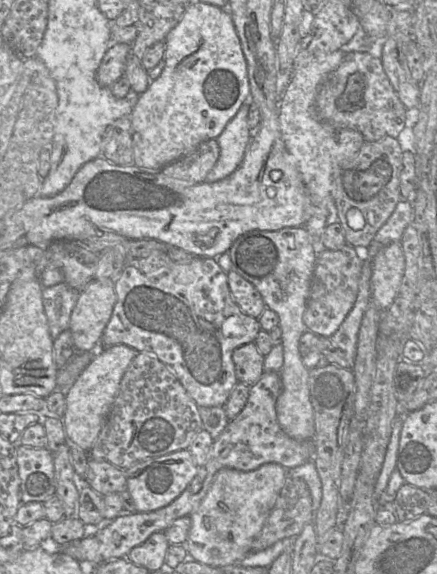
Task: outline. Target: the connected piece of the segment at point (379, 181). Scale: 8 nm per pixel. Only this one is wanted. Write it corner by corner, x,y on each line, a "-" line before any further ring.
387,136
378,141
365,141
359,151
353,157
342,160
333,173
331,196
335,204
336,219
342,225
346,243
356,250
365,250
370,246
378,230
402,200
399,188
402,155
397,138

